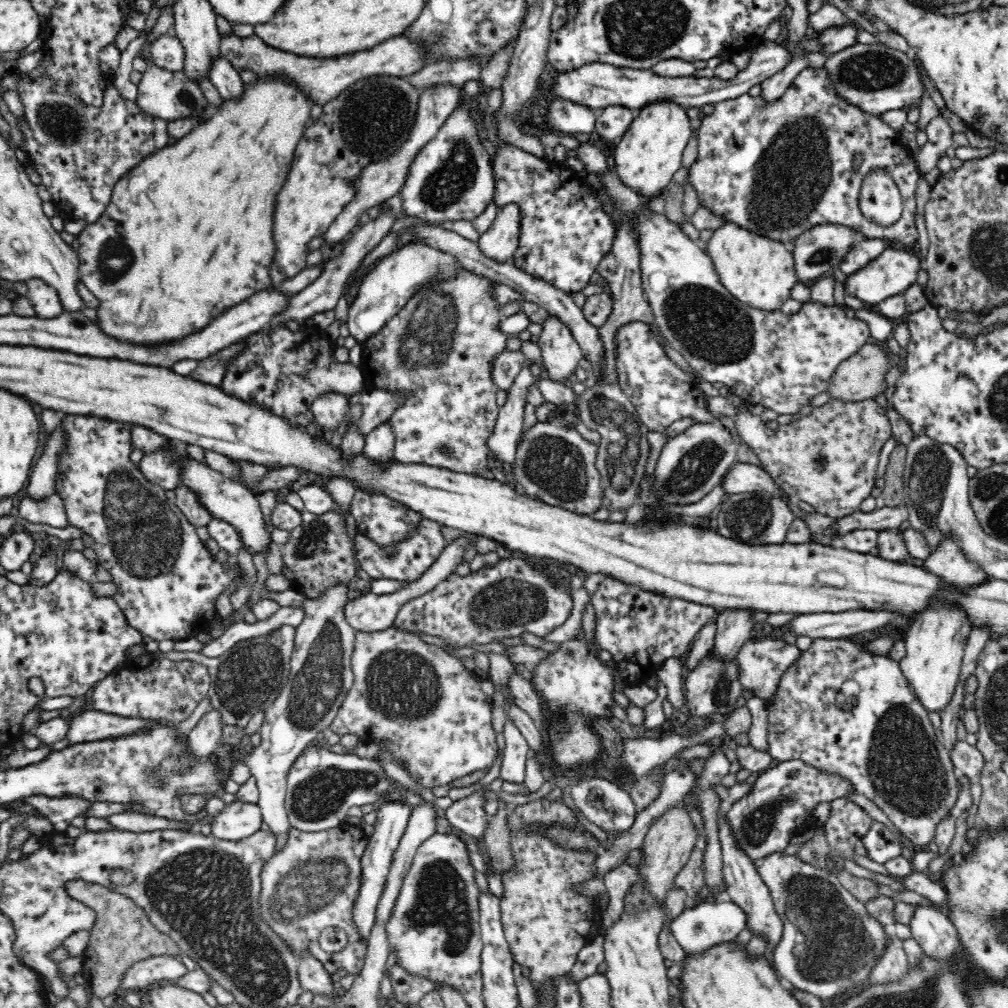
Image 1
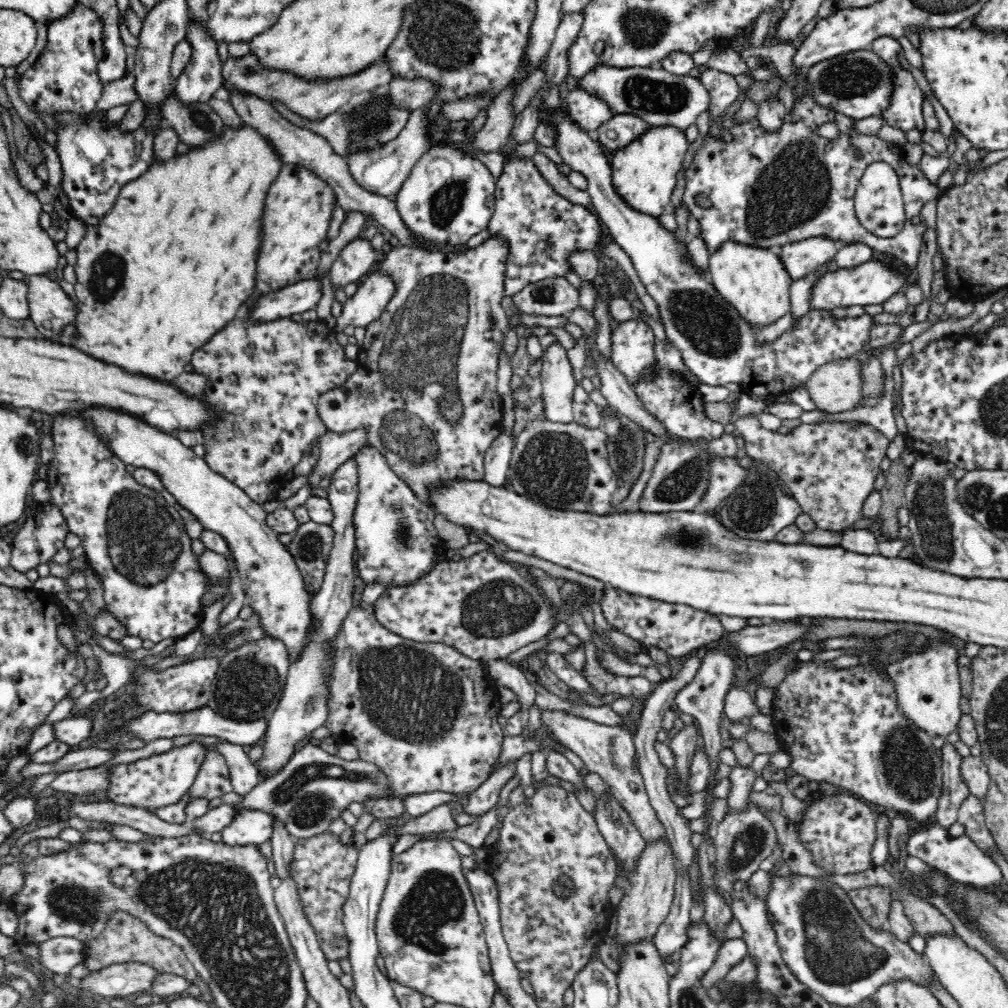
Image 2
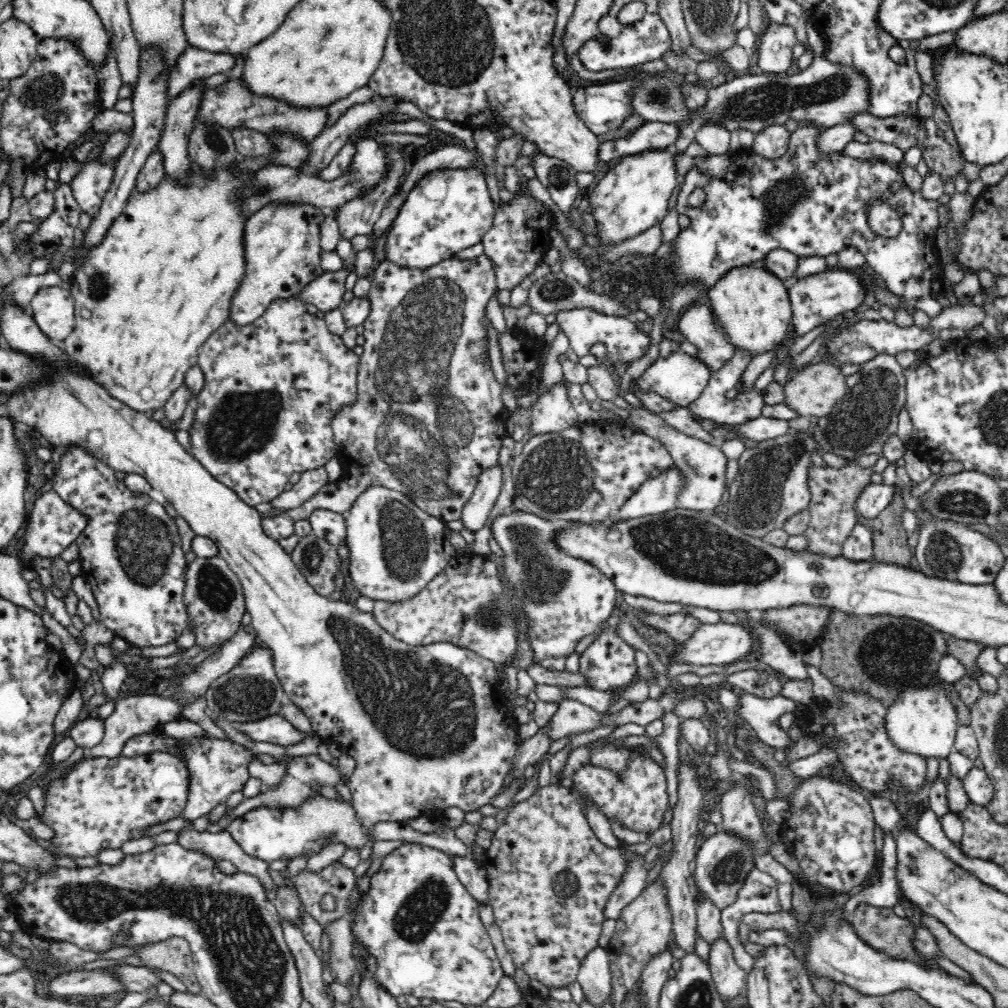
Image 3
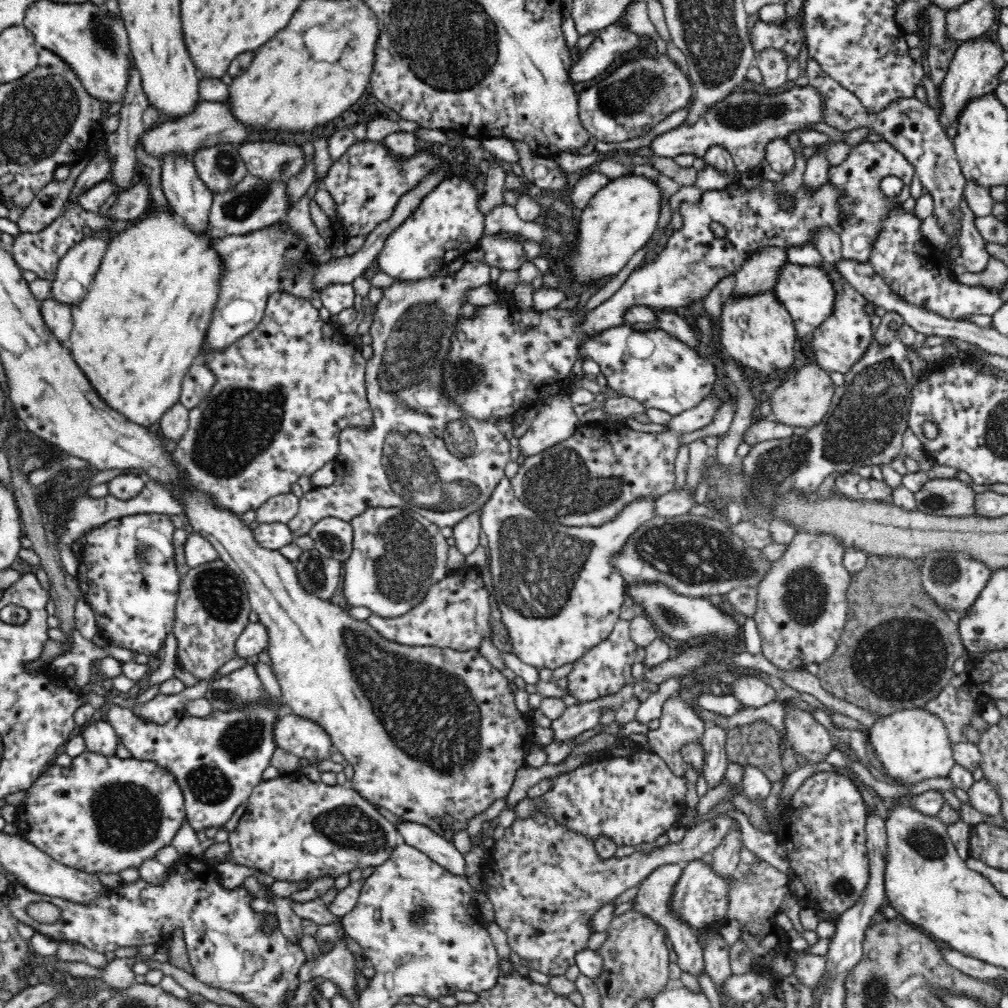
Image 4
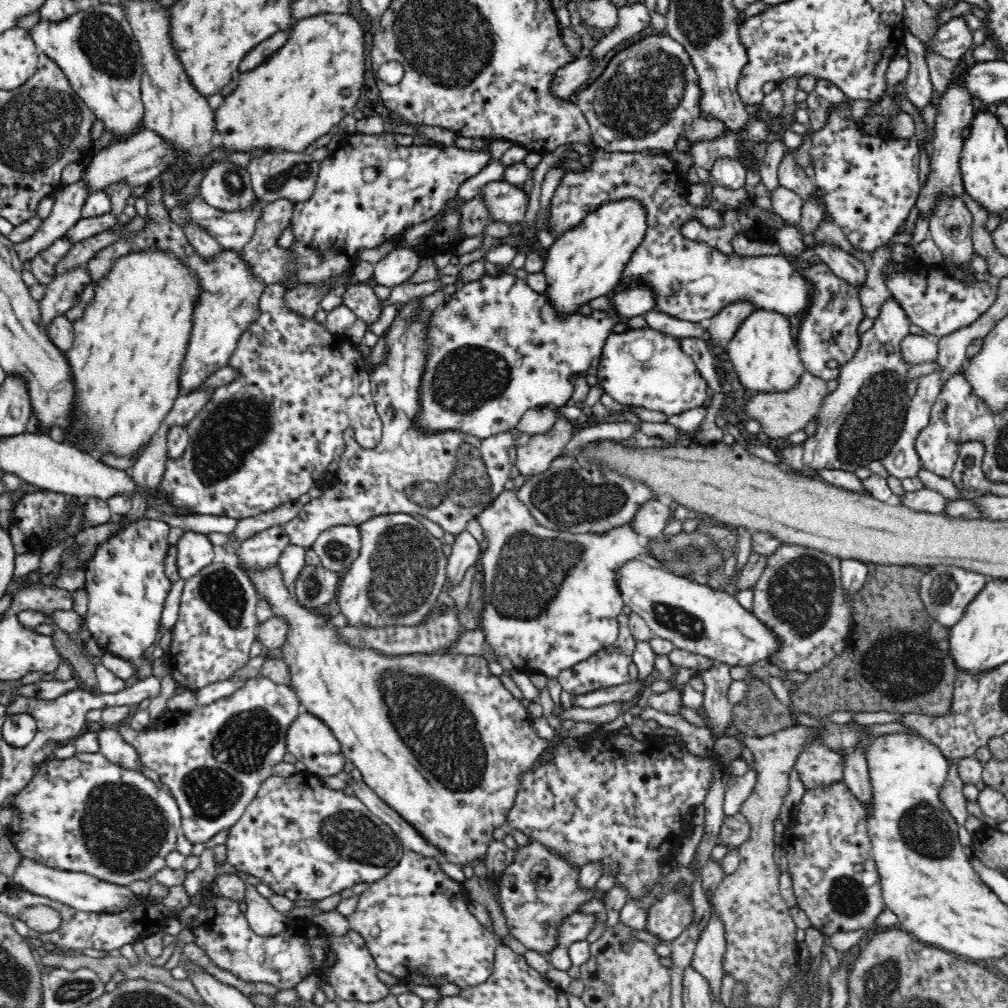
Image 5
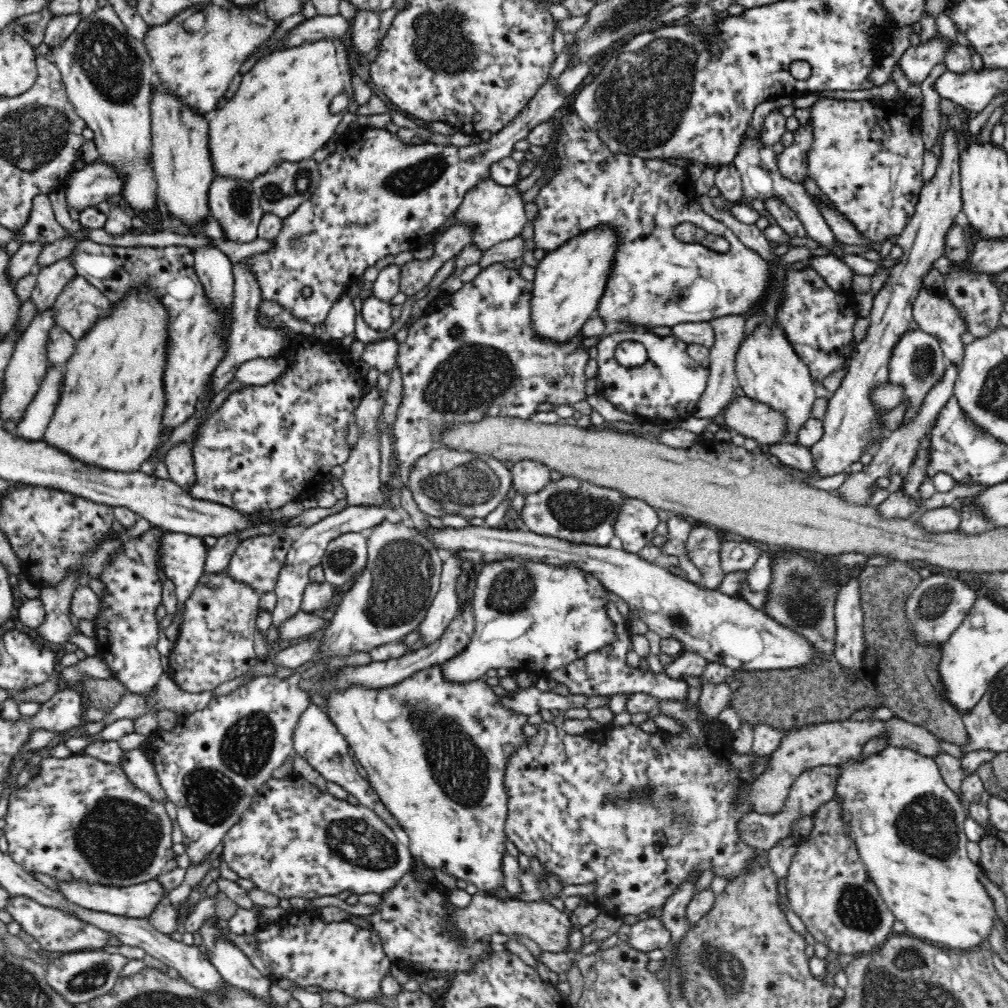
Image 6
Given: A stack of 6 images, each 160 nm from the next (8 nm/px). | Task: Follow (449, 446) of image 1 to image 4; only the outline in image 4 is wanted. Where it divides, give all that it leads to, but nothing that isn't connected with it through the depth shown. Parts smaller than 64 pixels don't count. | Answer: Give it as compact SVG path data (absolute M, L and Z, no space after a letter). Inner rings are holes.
M485 261L464 262L462 267L456 273L448 276L448 278L432 278L422 279L421 281L398 281L392 288L384 288L384 297L377 303L375 308L375 317L371 322L369 333L372 336L372 348L374 350L372 358L367 361L365 368L365 381L367 382L367 397L369 405L372 407L374 415L374 428L369 431L362 431L360 428L344 428L339 434L339 453L336 455L334 464L336 466L335 480L330 486L312 488L307 493L304 493L302 498L299 498L298 513L294 518L289 520L287 524L292 531L294 539L304 535L309 535L312 527L317 525L323 518L336 518L344 522L350 523L351 520L359 514L362 514L366 509L372 507L408 507L420 515L427 518L430 522L438 525L441 529L445 526L453 528L465 516L473 512L480 511L481 508L488 502L493 490L500 484L500 481L505 477L504 468L510 461L510 439L513 437L514 424L509 420L498 420L498 422L478 422L474 418L466 418L464 413L460 411L460 407L456 403L450 403L446 397L442 396L442 362L444 356L450 350L450 336L454 330L454 324L458 320L460 314L460 304L466 302L464 292L472 290L485 284L491 283L490 278L491 265Z

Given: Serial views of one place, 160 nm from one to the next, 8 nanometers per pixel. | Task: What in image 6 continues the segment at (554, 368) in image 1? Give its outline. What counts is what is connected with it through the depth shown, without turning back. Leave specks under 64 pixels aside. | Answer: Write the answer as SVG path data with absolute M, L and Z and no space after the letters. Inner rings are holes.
M523 460L514 463L511 469L511 484L524 499L544 490L550 481L550 469L542 463Z

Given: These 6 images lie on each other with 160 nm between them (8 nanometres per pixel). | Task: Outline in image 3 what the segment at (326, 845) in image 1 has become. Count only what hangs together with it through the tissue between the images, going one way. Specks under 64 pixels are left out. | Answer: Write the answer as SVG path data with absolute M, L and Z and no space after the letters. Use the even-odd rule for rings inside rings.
M335 862L316 873L304 869L292 880L304 909L320 922L324 932L327 931L326 924L330 920L348 916L346 908L352 895L352 888L357 882L352 869ZM327 894L335 899L336 908L332 911L322 909L321 906L321 900Z

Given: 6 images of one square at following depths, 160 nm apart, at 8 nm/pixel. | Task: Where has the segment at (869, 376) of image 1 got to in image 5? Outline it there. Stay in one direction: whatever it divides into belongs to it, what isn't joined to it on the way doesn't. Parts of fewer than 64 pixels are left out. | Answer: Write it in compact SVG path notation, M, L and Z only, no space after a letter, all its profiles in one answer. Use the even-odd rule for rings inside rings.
M806 371L798 384L788 392L779 393L758 393L755 396L750 397L746 400L744 405L743 415L748 416L747 420L754 419L761 425L760 434L765 434L770 439L782 439L784 440L787 436L803 430L808 422L811 422L815 416L819 413L822 406L822 400L828 394L828 381L823 378L818 378L816 375L812 375Z

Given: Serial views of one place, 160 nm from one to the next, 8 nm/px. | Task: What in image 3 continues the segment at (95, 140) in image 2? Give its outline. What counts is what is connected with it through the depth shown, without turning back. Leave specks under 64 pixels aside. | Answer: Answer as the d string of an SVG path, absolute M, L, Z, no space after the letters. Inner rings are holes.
M92 160L84 164L83 170L72 180L73 195L84 213L93 217L100 210L104 195L112 185L115 164L99 164Z

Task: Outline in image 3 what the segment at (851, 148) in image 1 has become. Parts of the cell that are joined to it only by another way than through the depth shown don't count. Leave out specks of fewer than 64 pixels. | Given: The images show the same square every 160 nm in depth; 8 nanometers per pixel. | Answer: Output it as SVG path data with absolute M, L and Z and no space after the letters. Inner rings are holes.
M801 123L791 134L788 155L778 160L763 158L752 149L731 154L730 172L726 180L711 180L709 176L701 174L698 168L692 168L686 176L684 186L674 196L675 210L690 218L690 226L682 229L672 240L672 251L668 257L656 257L653 264L648 266L645 276L647 286L651 288L650 292L658 297L667 294L671 296L672 293L677 293L675 289L681 288L689 281L703 286L703 294L698 296L701 298L707 296L722 280L722 276L732 270L738 270L741 266L760 263L770 250L784 249L799 257L825 257L828 254L837 254L848 246L854 246L865 256L865 266L870 268L875 277L892 293L903 296L910 302L924 297L936 298L934 284L940 282L940 275L943 273L943 263L935 246L936 231L940 226L938 202L928 202L920 192L913 194L908 188L892 193L890 187L897 181L902 181L903 176L889 164L854 160L843 156L842 152L819 156L818 134L825 129ZM697 188L704 191L706 200L701 206L693 208L688 204L688 197ZM874 204L889 204L899 214L902 228L896 236L880 236L870 228L868 214Z

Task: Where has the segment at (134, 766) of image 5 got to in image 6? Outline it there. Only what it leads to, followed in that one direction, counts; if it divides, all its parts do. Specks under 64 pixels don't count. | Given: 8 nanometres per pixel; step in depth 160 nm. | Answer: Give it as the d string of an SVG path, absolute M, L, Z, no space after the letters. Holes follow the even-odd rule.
M140 748L125 752L122 768L128 779L138 789L148 793L148 797L154 801L166 803L168 800L166 791L157 778L151 760L140 751Z

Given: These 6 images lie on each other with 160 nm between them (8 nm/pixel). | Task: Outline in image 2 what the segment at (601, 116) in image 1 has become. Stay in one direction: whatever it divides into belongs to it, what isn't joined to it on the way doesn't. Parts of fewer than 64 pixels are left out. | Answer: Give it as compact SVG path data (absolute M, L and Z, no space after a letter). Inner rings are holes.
M616 113L598 128L594 136L609 151L618 151L642 138L651 128L652 125L641 118Z

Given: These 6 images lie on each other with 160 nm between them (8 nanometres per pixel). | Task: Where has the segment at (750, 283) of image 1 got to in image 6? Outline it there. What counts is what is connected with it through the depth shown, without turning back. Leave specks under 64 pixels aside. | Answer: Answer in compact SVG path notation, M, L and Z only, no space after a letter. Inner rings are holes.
M768 320L760 325L739 346L735 373L737 384L746 397L760 401L784 415L786 429L782 442L798 445L798 432L812 419L813 404L817 399L814 389L817 384L776 321Z

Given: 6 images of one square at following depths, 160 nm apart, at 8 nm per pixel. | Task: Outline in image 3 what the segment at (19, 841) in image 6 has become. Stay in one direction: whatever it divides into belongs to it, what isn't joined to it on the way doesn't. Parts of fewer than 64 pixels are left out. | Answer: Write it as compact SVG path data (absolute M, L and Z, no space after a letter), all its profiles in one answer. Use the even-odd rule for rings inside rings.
M154 752L133 758L84 756L62 777L52 779L43 792L44 806L40 821L54 832L53 837L48 839L54 848L52 852L74 860L97 857L103 850L118 850L126 841L146 837L147 828L181 816L187 803L188 774L185 764L166 752Z

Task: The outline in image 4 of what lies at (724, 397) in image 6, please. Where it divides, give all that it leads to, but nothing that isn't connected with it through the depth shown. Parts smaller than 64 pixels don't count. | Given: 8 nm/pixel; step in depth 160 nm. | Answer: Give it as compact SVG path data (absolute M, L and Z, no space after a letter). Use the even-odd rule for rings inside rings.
M763 247L752 254L736 271L732 299L750 298L771 291L777 284L780 268L786 264L786 251L781 247Z

